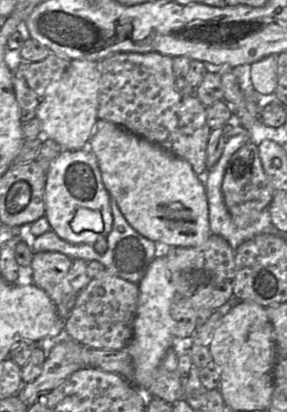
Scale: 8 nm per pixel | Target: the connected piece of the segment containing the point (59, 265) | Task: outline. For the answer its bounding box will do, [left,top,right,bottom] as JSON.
[30,252,73,307]

